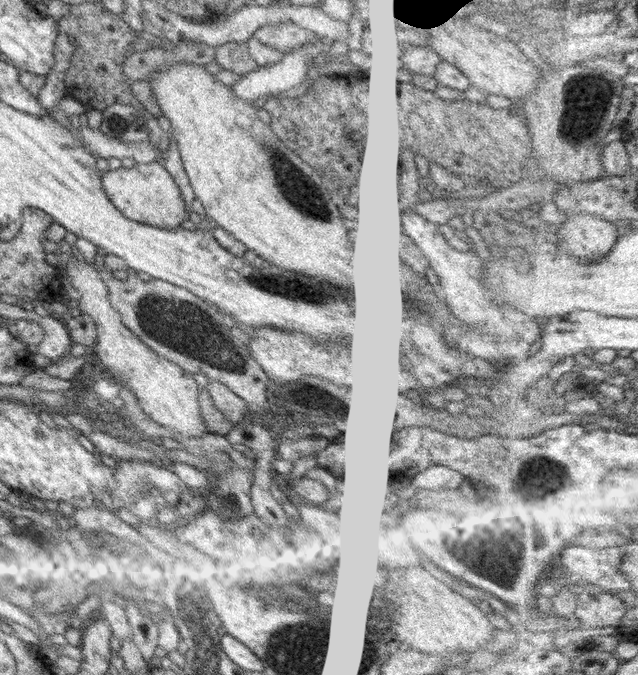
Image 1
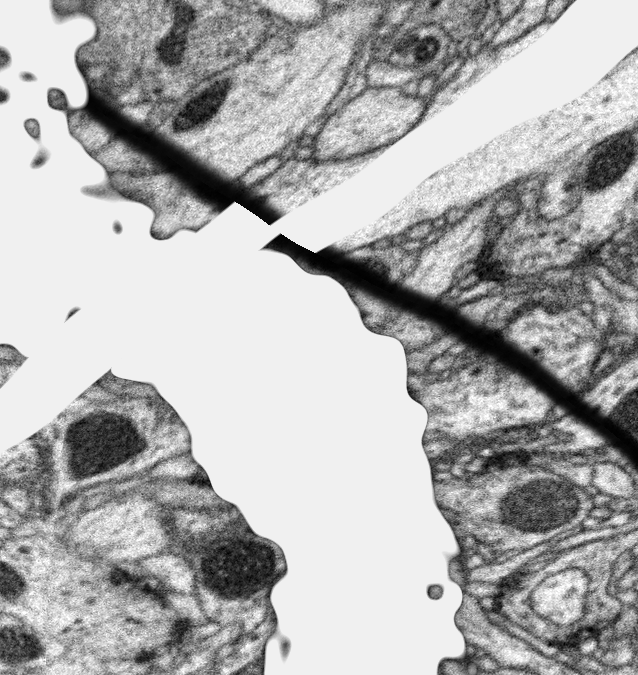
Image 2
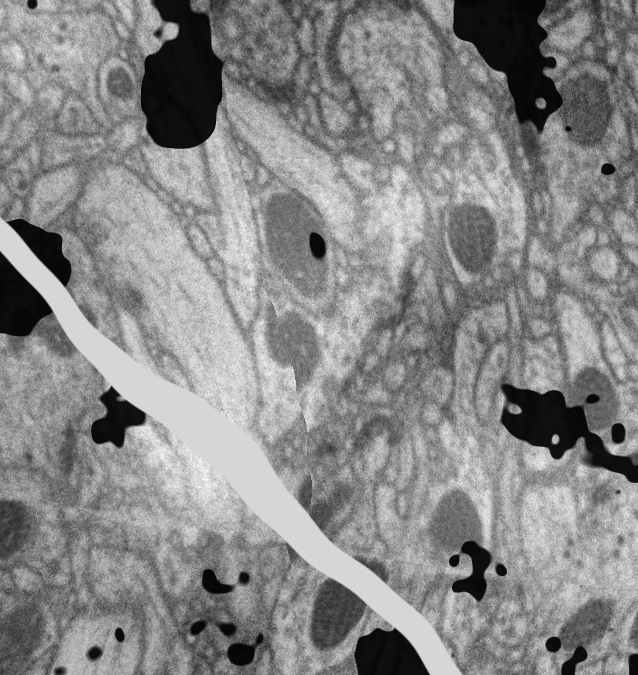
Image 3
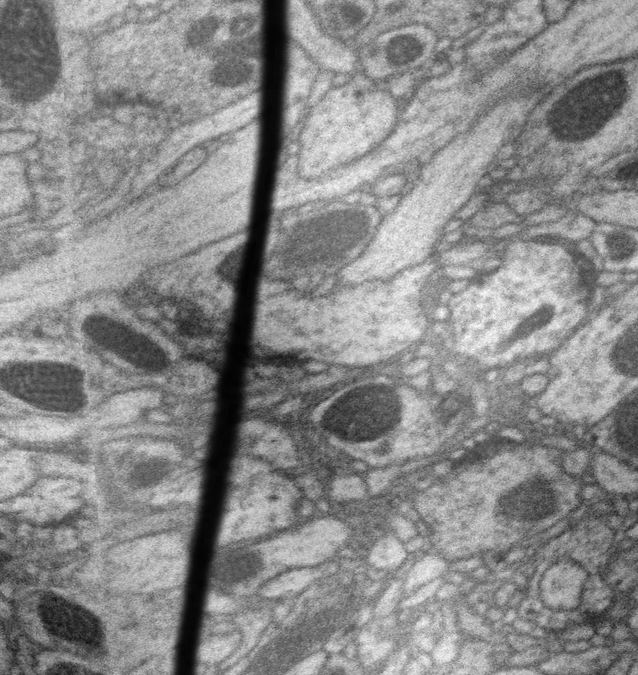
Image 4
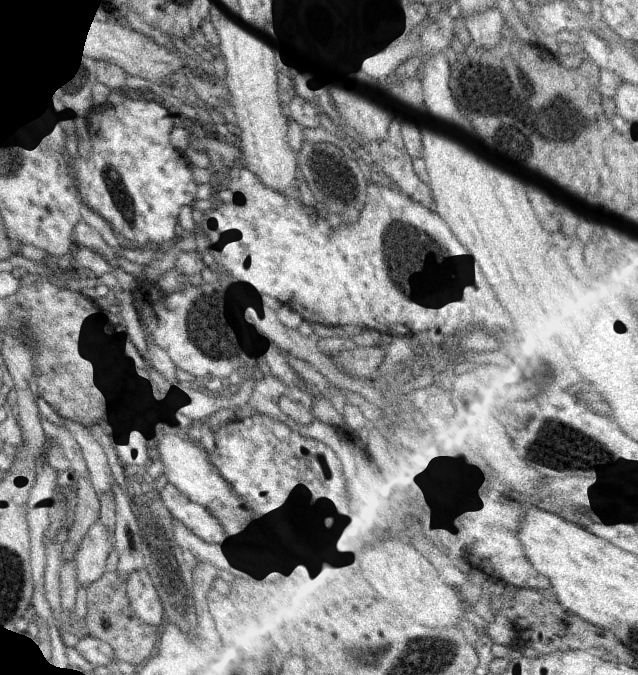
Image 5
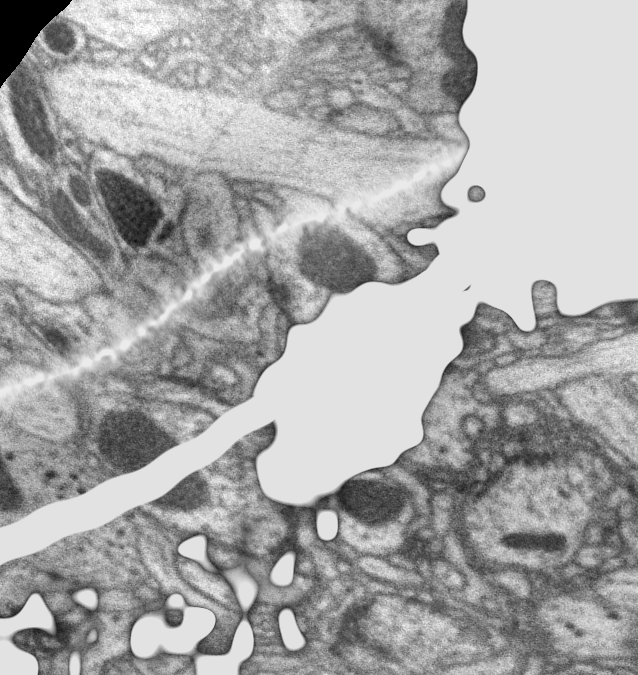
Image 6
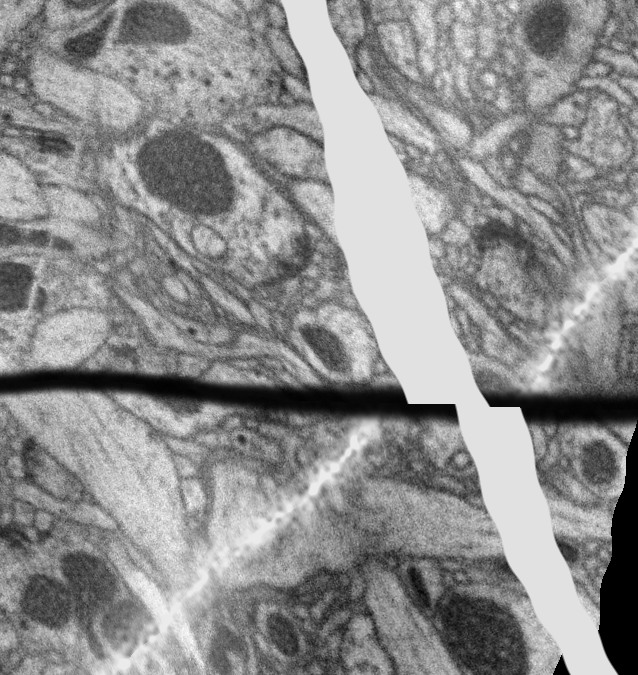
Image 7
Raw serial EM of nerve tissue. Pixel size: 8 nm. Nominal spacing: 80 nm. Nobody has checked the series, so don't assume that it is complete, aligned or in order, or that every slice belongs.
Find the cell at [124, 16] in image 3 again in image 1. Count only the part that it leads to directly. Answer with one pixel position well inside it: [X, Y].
[5, 77]

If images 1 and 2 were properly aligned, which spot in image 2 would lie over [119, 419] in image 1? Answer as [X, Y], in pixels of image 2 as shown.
[428, 336]

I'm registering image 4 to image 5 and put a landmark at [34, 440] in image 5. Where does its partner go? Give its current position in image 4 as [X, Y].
[480, 592]

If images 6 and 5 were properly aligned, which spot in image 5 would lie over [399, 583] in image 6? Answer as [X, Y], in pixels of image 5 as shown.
[134, 338]

